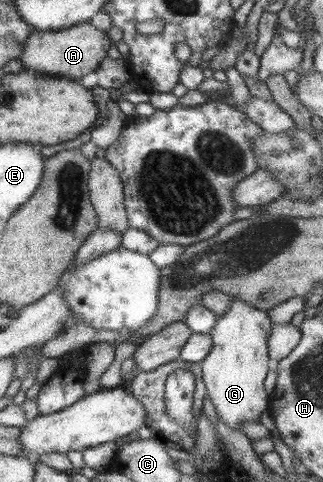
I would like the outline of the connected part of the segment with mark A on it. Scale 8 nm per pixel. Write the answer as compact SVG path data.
M89 22L80 23L61 31L39 32L33 31L24 44L23 52L17 59L25 72L38 72L39 74L65 79L79 80L88 72L95 71L107 56L107 46L111 44L106 32L102 32Z

